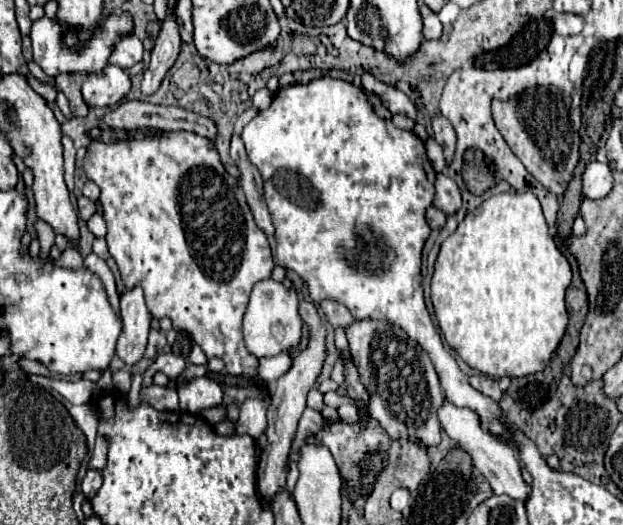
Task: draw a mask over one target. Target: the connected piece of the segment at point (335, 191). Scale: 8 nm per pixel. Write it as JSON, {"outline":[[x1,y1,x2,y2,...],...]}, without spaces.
{"outline":[[320,77,306,85,296,83,280,89,272,105,244,127,242,141,250,163,264,179,264,197,276,227,278,265,296,271,304,279,314,303,326,297,336,299,348,307,354,319,386,319,402,327,430,355,446,399,456,407,476,411,484,427,494,435,506,435,502,409,496,401,462,381,462,371,456,359,444,349,424,305,420,257,424,241,430,235,424,213,432,205,436,177,426,157,424,141,412,131,394,127,392,121,382,121,362,89,334,77]]}

